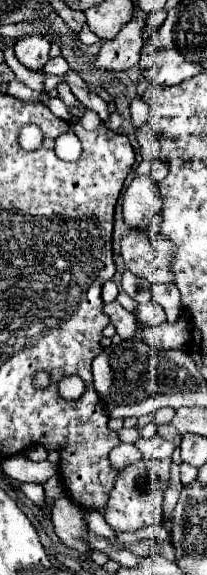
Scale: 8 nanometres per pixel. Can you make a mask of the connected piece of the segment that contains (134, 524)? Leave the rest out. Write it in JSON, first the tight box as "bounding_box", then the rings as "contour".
{"bounding_box":[104,460,172,532],"contour":[[[138,460],[130,466],[126,466],[118,480],[114,490],[110,492],[108,506],[104,510],[106,522],[116,530],[116,532],[136,532],[146,526],[162,524],[162,500],[164,500],[164,490],[168,488],[168,472],[170,472],[172,460]]]}

